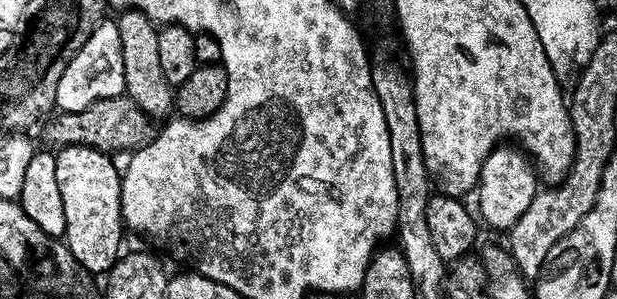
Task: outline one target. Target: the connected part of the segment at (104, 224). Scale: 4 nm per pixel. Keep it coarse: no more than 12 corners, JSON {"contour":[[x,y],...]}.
{"contour":[[86,145],[56,150],[63,240],[84,272],[122,252],[122,174]]}

